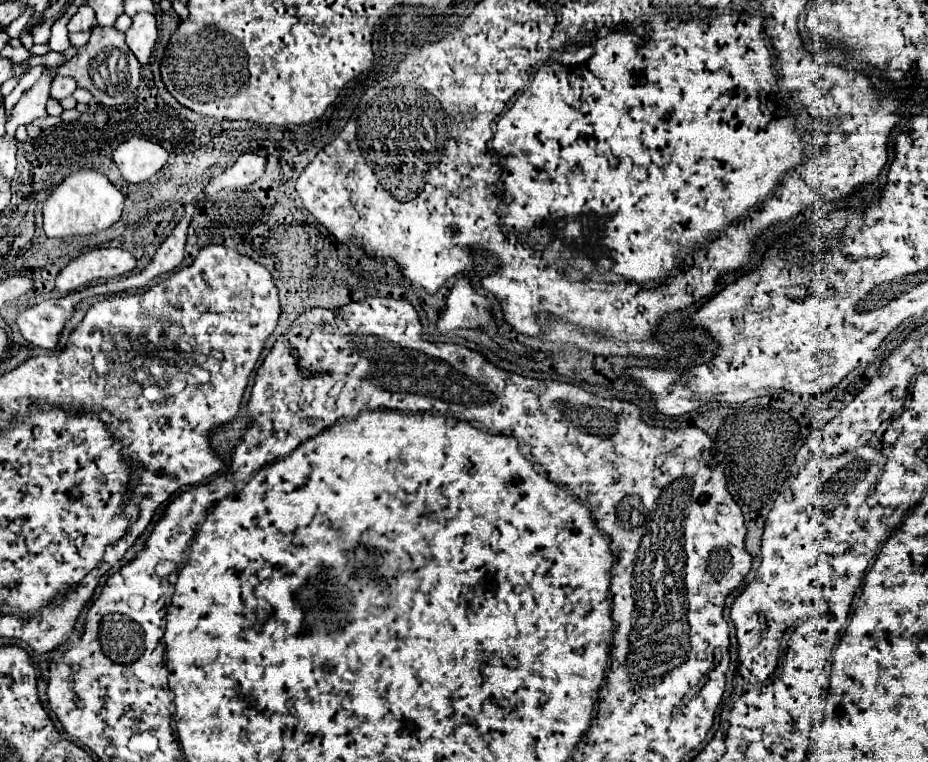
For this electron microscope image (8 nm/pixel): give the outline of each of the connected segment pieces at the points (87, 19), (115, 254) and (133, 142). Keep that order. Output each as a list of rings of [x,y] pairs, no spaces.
[[[80,5],[78,11],[68,19],[68,31],[78,33],[78,31],[88,31],[94,25],[94,13],[90,5]]]
[[[94,249],[70,261],[56,279],[56,289],[66,295],[98,279],[120,277],[134,271],[138,259],[126,249]]]
[[[132,137],[120,143],[114,151],[114,163],[118,165],[124,181],[142,183],[156,175],[168,161],[168,153],[164,147],[142,139]]]

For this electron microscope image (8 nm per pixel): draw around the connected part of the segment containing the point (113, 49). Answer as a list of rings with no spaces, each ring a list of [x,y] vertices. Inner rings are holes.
[[[94,27],[90,41],[78,49],[78,55],[74,55],[68,63],[66,69],[70,77],[78,81],[78,87],[88,89],[94,99],[106,107],[120,105],[122,101],[128,101],[136,97],[138,85],[142,79],[142,65],[136,61],[136,57],[130,53],[124,33],[118,29],[108,29],[108,27]]]

